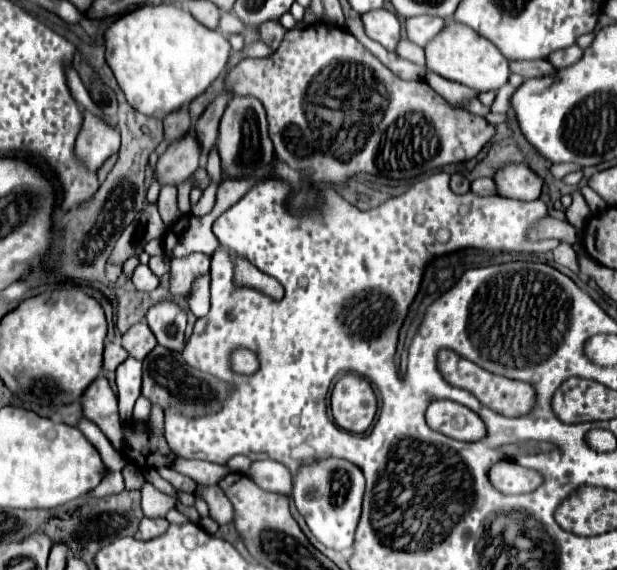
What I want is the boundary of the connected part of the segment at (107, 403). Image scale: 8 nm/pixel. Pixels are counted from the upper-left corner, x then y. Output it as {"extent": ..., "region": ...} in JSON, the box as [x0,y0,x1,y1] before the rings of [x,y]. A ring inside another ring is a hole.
{"extent":[81,376,121,450],"region":[[[99,376],[89,390],[81,396],[81,406],[85,418],[95,422],[109,442],[115,446],[115,450],[121,450],[117,442],[121,442],[121,420],[119,420],[119,410],[117,410],[117,396],[111,390],[109,382],[105,376]]]}

